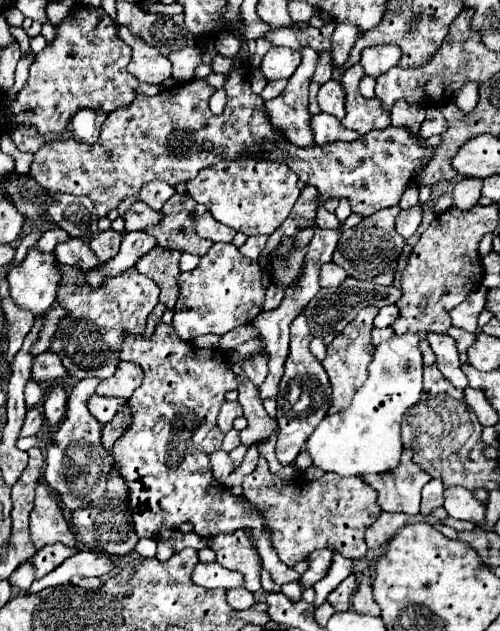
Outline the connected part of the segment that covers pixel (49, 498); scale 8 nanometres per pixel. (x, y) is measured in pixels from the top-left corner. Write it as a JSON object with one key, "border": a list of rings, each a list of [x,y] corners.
{"border":[[[38,482],[34,510],[30,512],[30,542],[34,548],[42,548],[46,544],[62,542],[66,546],[76,546],[76,538],[64,518],[64,510],[56,496]]]}

